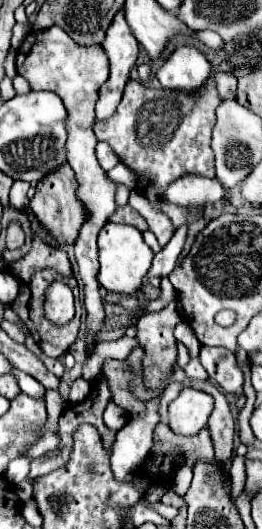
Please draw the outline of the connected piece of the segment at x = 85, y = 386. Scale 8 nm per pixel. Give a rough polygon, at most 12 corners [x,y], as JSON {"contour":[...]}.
{"contour":[[78,378],[72,384],[70,402],[80,402],[90,394],[90,382]]}

